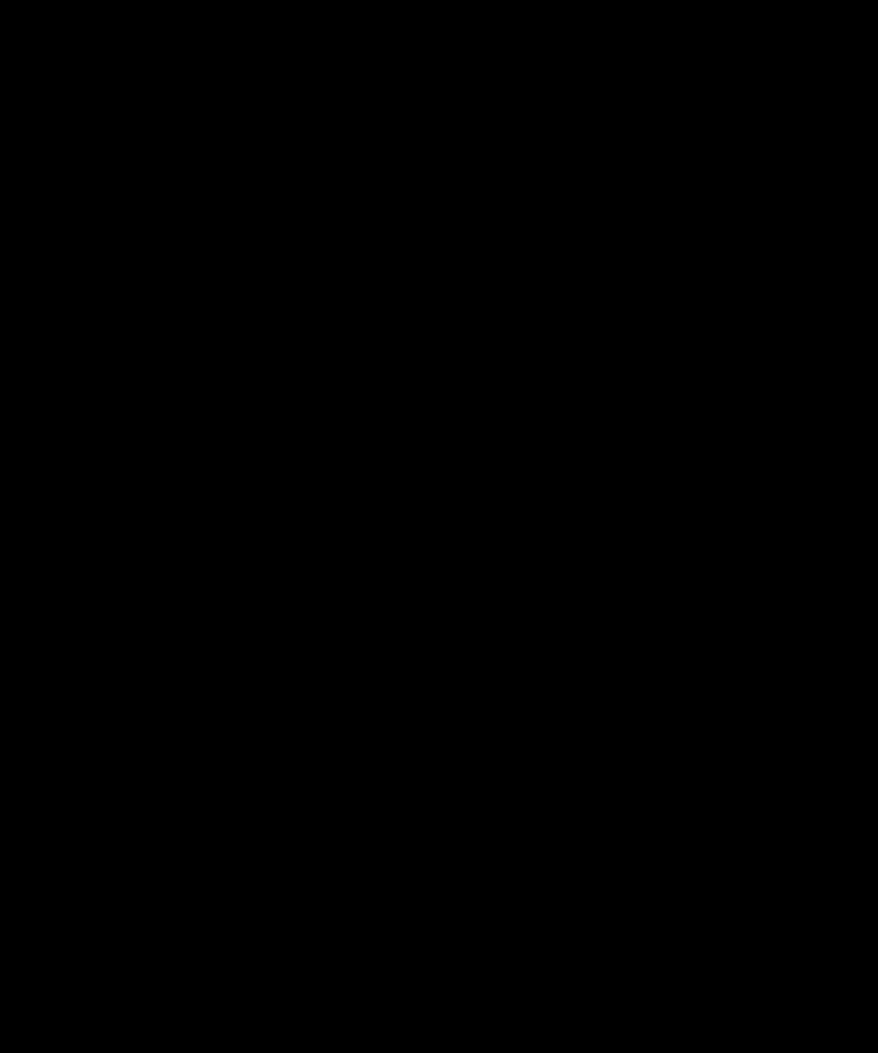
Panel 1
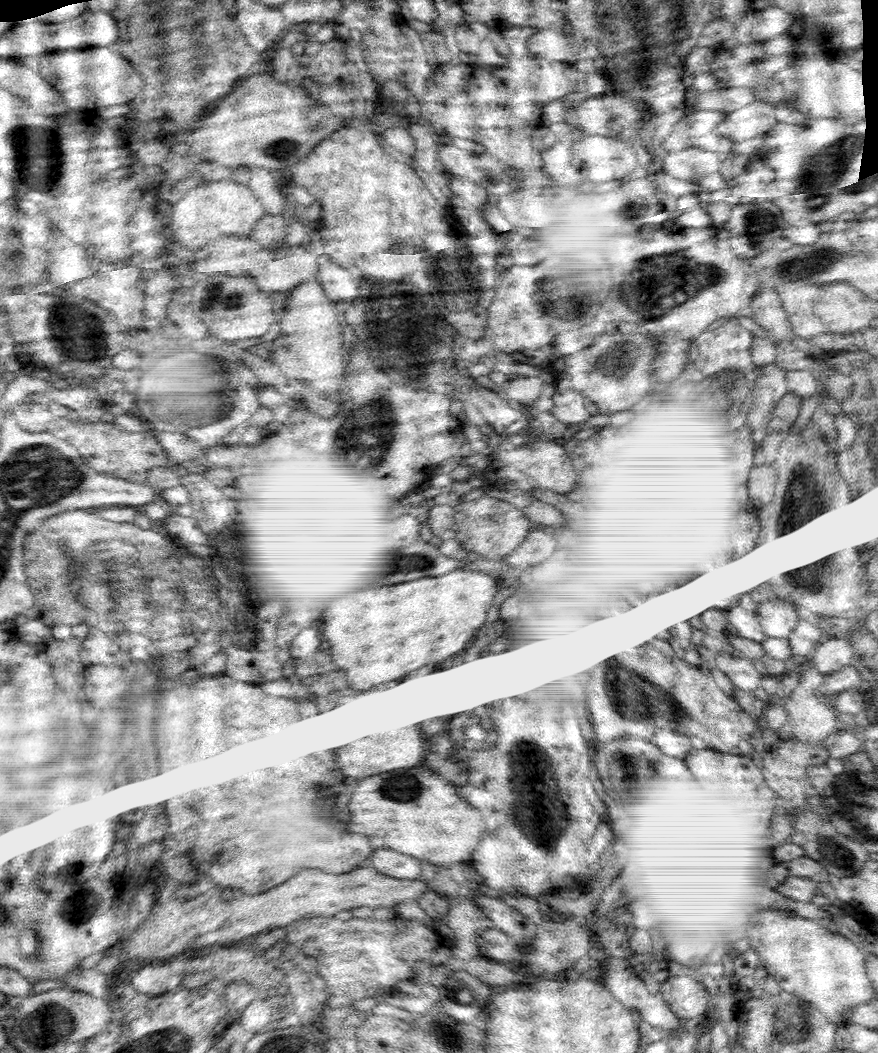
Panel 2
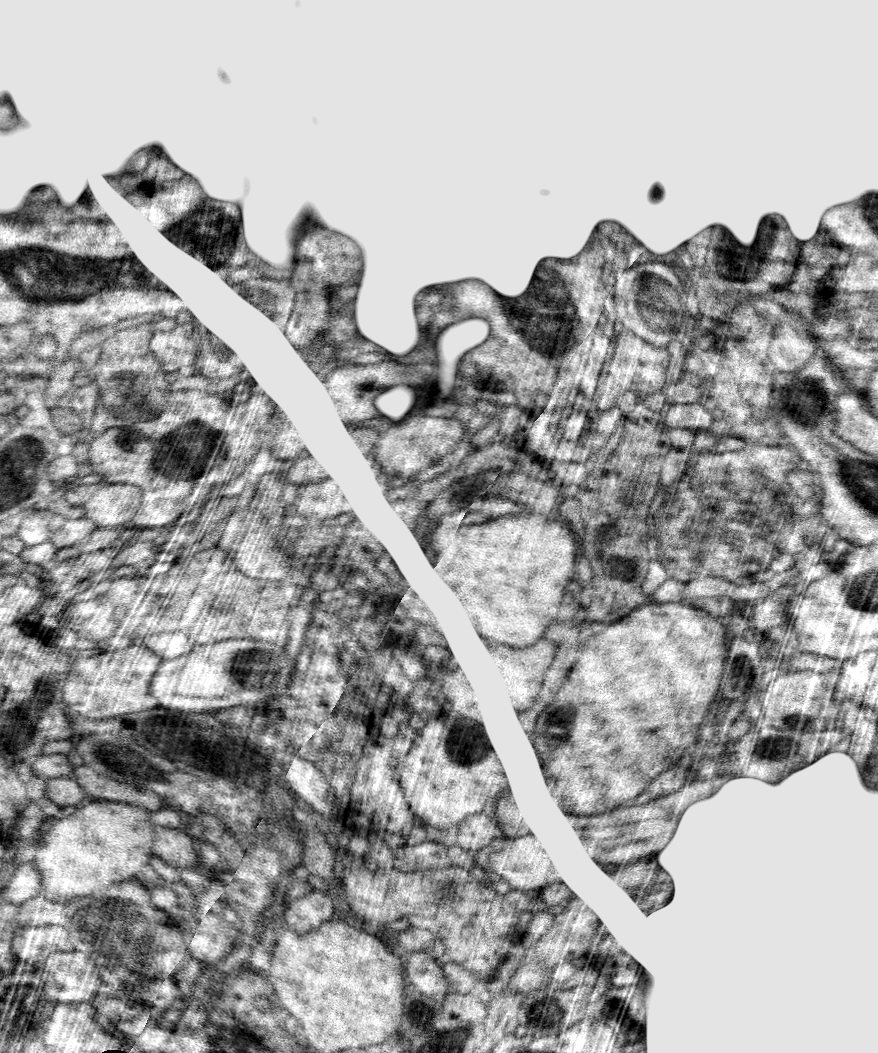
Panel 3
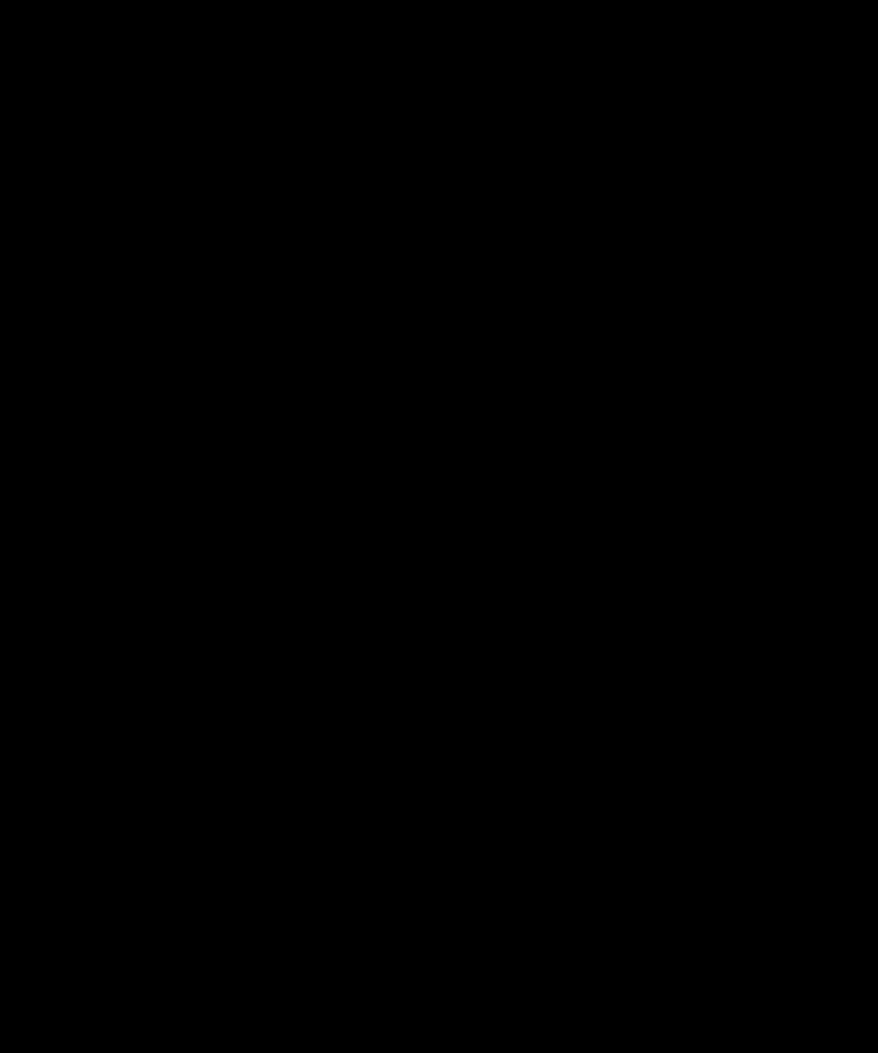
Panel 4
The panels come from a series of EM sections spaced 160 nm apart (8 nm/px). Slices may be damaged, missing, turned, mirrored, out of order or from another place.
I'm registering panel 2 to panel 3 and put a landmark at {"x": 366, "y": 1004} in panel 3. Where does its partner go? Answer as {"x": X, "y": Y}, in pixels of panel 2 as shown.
{"x": 551, "y": 1050}

